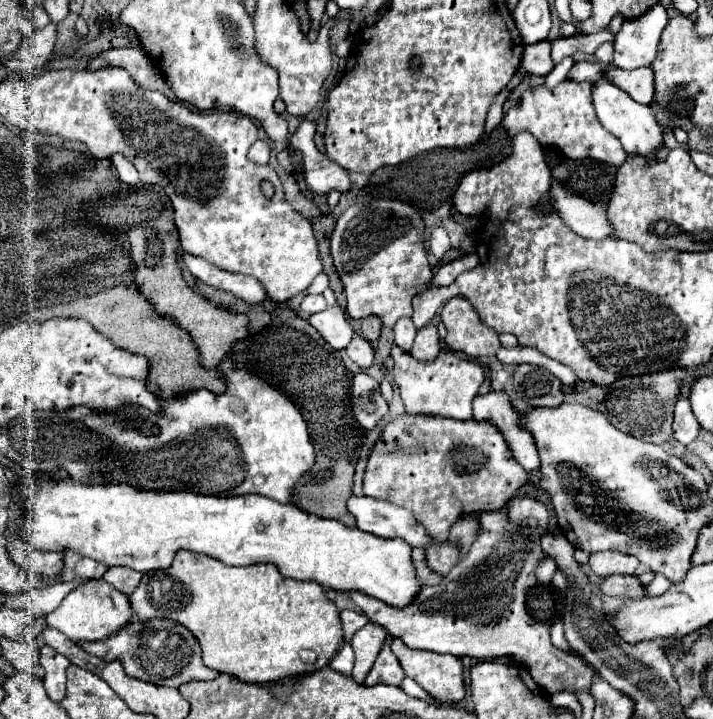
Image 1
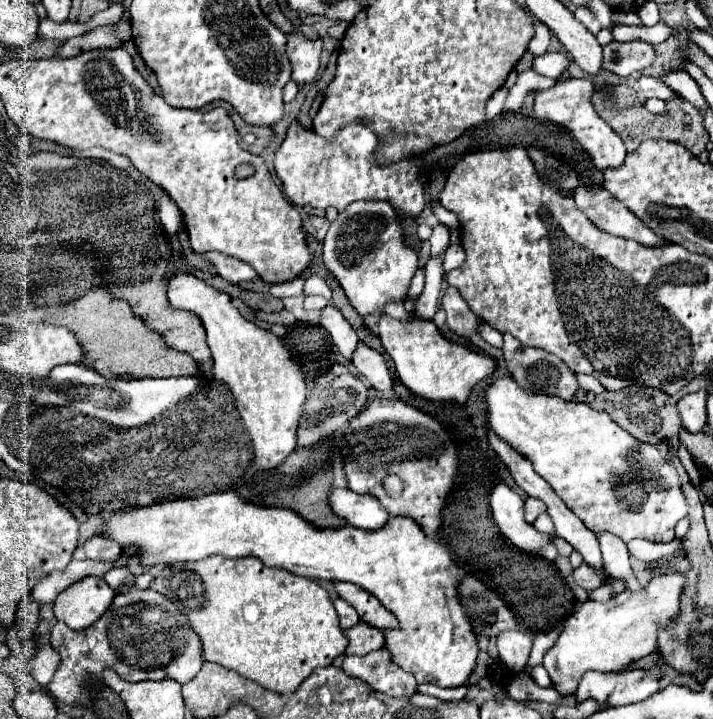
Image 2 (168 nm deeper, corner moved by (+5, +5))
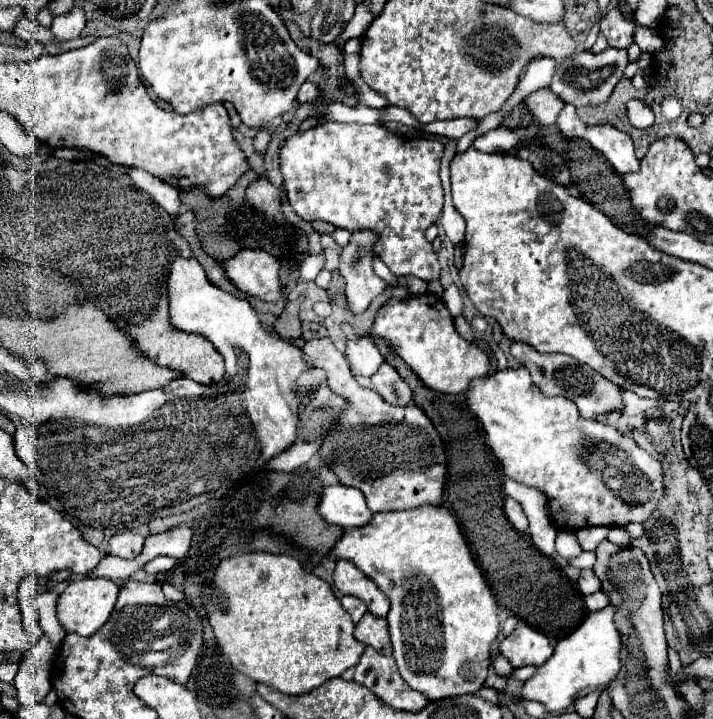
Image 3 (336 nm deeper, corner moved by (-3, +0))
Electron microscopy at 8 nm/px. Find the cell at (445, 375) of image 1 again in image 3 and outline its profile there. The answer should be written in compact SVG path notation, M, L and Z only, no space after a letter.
M433 294L409 296L403 302L391 298L379 310L369 336L385 338L403 358L403 362L419 376L419 380L435 392L463 394L471 380L485 378L489 374L487 354L457 334L449 310L445 308L443 300Z

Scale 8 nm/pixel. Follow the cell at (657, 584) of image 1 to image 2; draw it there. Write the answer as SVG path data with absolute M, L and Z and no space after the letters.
M611 581L611 583L605 583L605 585L601 585L601 587L593 589L593 591L589 591L587 595L589 595L589 599L593 599L593 601L605 603L605 601L609 601L613 595L617 595L617 593L621 593L621 591L625 591L625 581Z

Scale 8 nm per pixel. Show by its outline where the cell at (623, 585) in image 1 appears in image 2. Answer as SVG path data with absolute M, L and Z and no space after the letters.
M585 563L575 569L575 581L577 581L585 591L591 591L591 589L595 589L595 587L601 585L601 577L599 577L589 565L585 565Z

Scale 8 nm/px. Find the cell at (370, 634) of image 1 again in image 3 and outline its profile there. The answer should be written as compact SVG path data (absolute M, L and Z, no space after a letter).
M369 612L355 626L355 638L365 646L375 648L383 656L391 656L391 652L393 652L391 644L389 644L389 632L387 632L385 618L377 618Z

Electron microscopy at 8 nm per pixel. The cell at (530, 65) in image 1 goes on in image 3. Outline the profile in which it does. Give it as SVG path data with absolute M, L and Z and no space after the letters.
M605 48L599 54L593 54L593 52L573 54L557 66L553 80L551 80L551 90L555 94L559 94L565 102L573 104L575 108L579 108L583 104L601 104L601 102L605 102L609 92L615 88L615 84L623 78L627 62L629 62L627 52L617 50L617 48Z

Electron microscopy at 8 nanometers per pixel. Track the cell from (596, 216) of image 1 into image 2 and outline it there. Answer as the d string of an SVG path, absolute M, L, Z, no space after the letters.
M577 187L573 195L577 207L593 219L593 223L611 235L633 239L645 247L661 247L671 243L649 229L641 219L637 219L627 207L617 201L607 189L603 187Z

